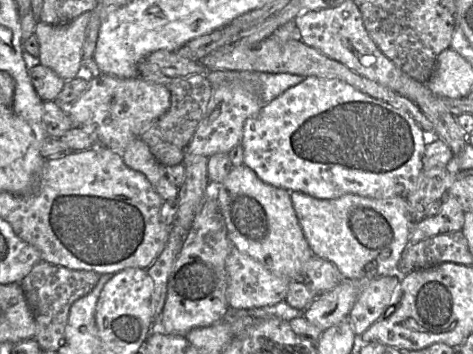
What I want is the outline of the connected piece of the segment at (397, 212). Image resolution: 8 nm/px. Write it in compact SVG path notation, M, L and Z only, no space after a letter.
M297 191L290 194L298 221L313 255L333 263L343 280L374 279L398 271L402 254L411 244L411 230L415 224L409 218L406 197L374 199L346 194L335 199L318 199Z

